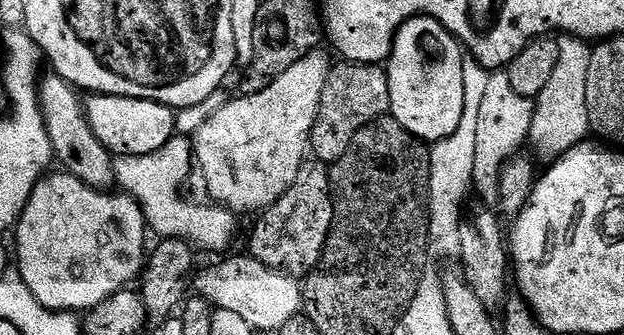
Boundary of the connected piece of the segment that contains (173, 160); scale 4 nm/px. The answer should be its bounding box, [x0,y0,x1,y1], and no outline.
[113,135,238,255]

